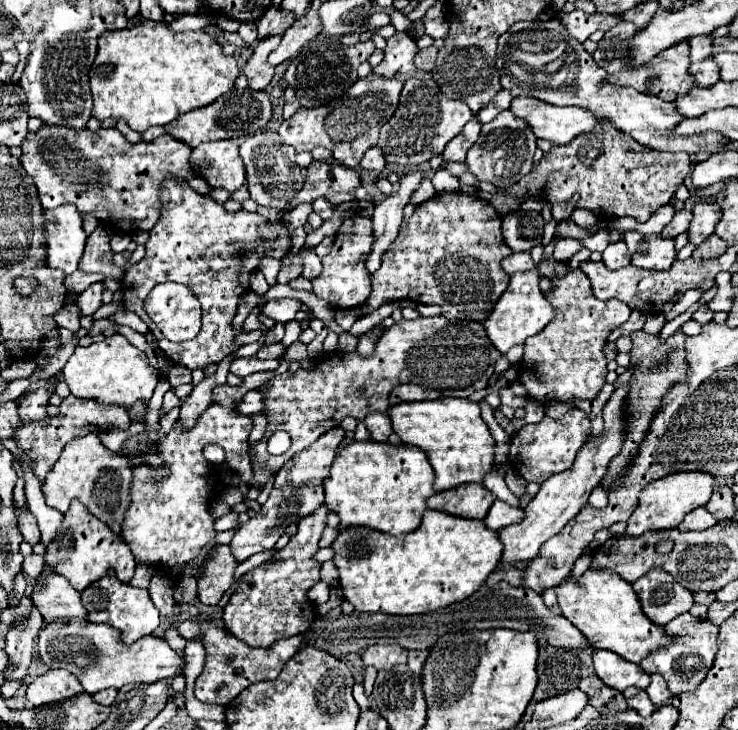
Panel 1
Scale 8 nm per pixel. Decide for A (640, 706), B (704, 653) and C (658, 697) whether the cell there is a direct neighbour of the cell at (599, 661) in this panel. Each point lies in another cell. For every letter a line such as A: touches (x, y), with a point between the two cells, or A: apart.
A: touches (634, 687)
B: touches (642, 670)
C: touches (649, 683)

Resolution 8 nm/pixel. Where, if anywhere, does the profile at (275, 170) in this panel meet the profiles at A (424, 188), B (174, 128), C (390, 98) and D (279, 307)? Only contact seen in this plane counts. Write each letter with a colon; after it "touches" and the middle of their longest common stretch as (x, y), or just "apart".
A: apart
B: touches (252, 134)
C: touches (285, 143)
D: apart

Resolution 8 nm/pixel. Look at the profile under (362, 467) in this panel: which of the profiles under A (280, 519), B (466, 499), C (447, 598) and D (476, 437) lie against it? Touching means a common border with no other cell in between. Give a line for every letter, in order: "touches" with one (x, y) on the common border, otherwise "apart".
A: touches (329, 477)
B: touches (427, 499)
C: touches (383, 531)
D: touches (428, 461)

